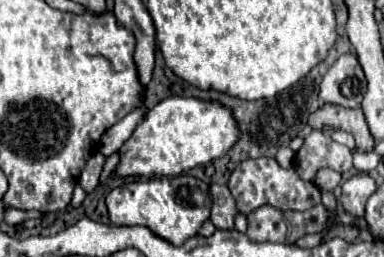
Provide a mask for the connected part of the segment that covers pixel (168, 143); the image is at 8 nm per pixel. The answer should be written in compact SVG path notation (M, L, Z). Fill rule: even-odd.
M171 96L147 110L143 116L143 122L135 128L133 136L123 142L119 148L119 164L117 164L117 176L177 176L185 170L191 170L199 164L207 164L219 156L223 156L239 138L237 122L231 116L231 110L221 106L219 102L205 102L197 98L183 98L183 96Z

